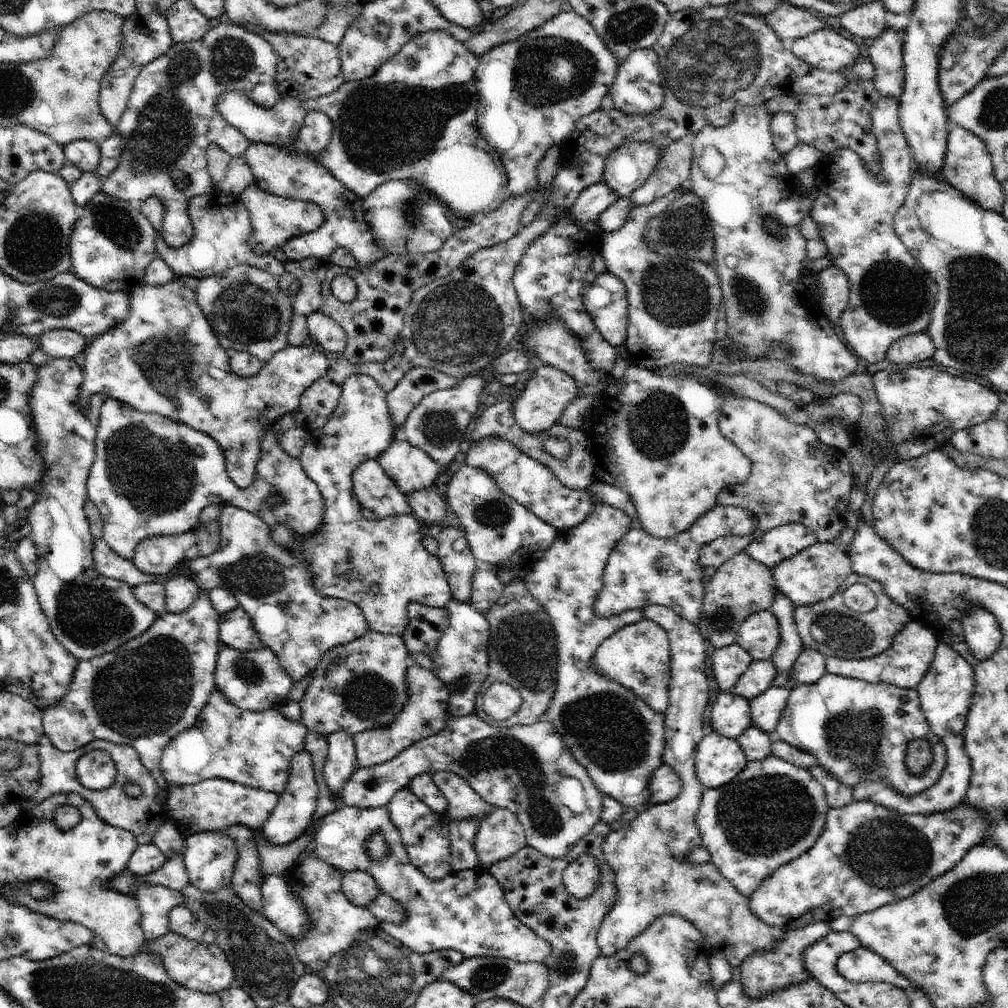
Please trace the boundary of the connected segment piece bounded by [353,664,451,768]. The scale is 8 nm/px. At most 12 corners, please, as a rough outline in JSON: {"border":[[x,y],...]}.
{"border":[[417,664],[391,723],[353,736],[358,767],[388,762],[445,727],[451,692]]}

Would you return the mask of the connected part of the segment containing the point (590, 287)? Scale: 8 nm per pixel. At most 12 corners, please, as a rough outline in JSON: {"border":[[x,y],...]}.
{"border":[[599,274],[581,290],[598,332],[613,347],[627,339],[626,285]]}

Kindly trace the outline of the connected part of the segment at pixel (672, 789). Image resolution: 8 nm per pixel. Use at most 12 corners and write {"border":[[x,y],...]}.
{"border":[[671,766],[649,780],[649,806],[675,799],[682,783]]}

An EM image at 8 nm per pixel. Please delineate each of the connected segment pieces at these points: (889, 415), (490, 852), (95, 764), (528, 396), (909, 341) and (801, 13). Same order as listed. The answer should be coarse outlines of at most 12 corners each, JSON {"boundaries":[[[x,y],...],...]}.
{"boundaries":[[[935,367],[878,371],[906,461],[993,418],[1003,396]],[[502,807],[480,822],[475,853],[486,870],[526,845],[522,823]],[[90,751],[77,762],[84,788],[114,785],[116,768],[106,751]],[[548,364],[513,399],[516,424],[549,431],[579,395],[576,381]],[[924,332],[900,337],[885,358],[918,364],[933,358],[935,346]],[[786,1],[763,18],[781,40],[827,27]]]}

